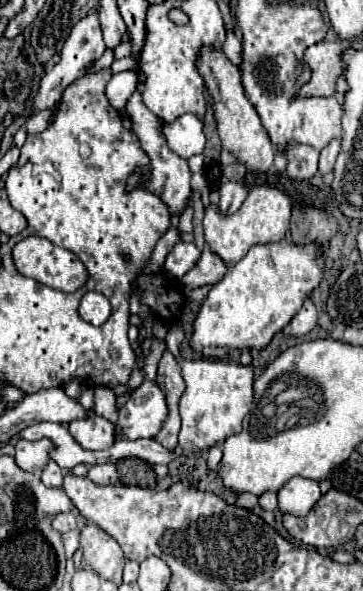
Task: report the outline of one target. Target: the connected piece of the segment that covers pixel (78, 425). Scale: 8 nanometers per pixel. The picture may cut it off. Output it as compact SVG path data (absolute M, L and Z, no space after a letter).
M97 414L79 418L69 422L69 434L79 442L85 450L105 450L115 442L113 424Z

